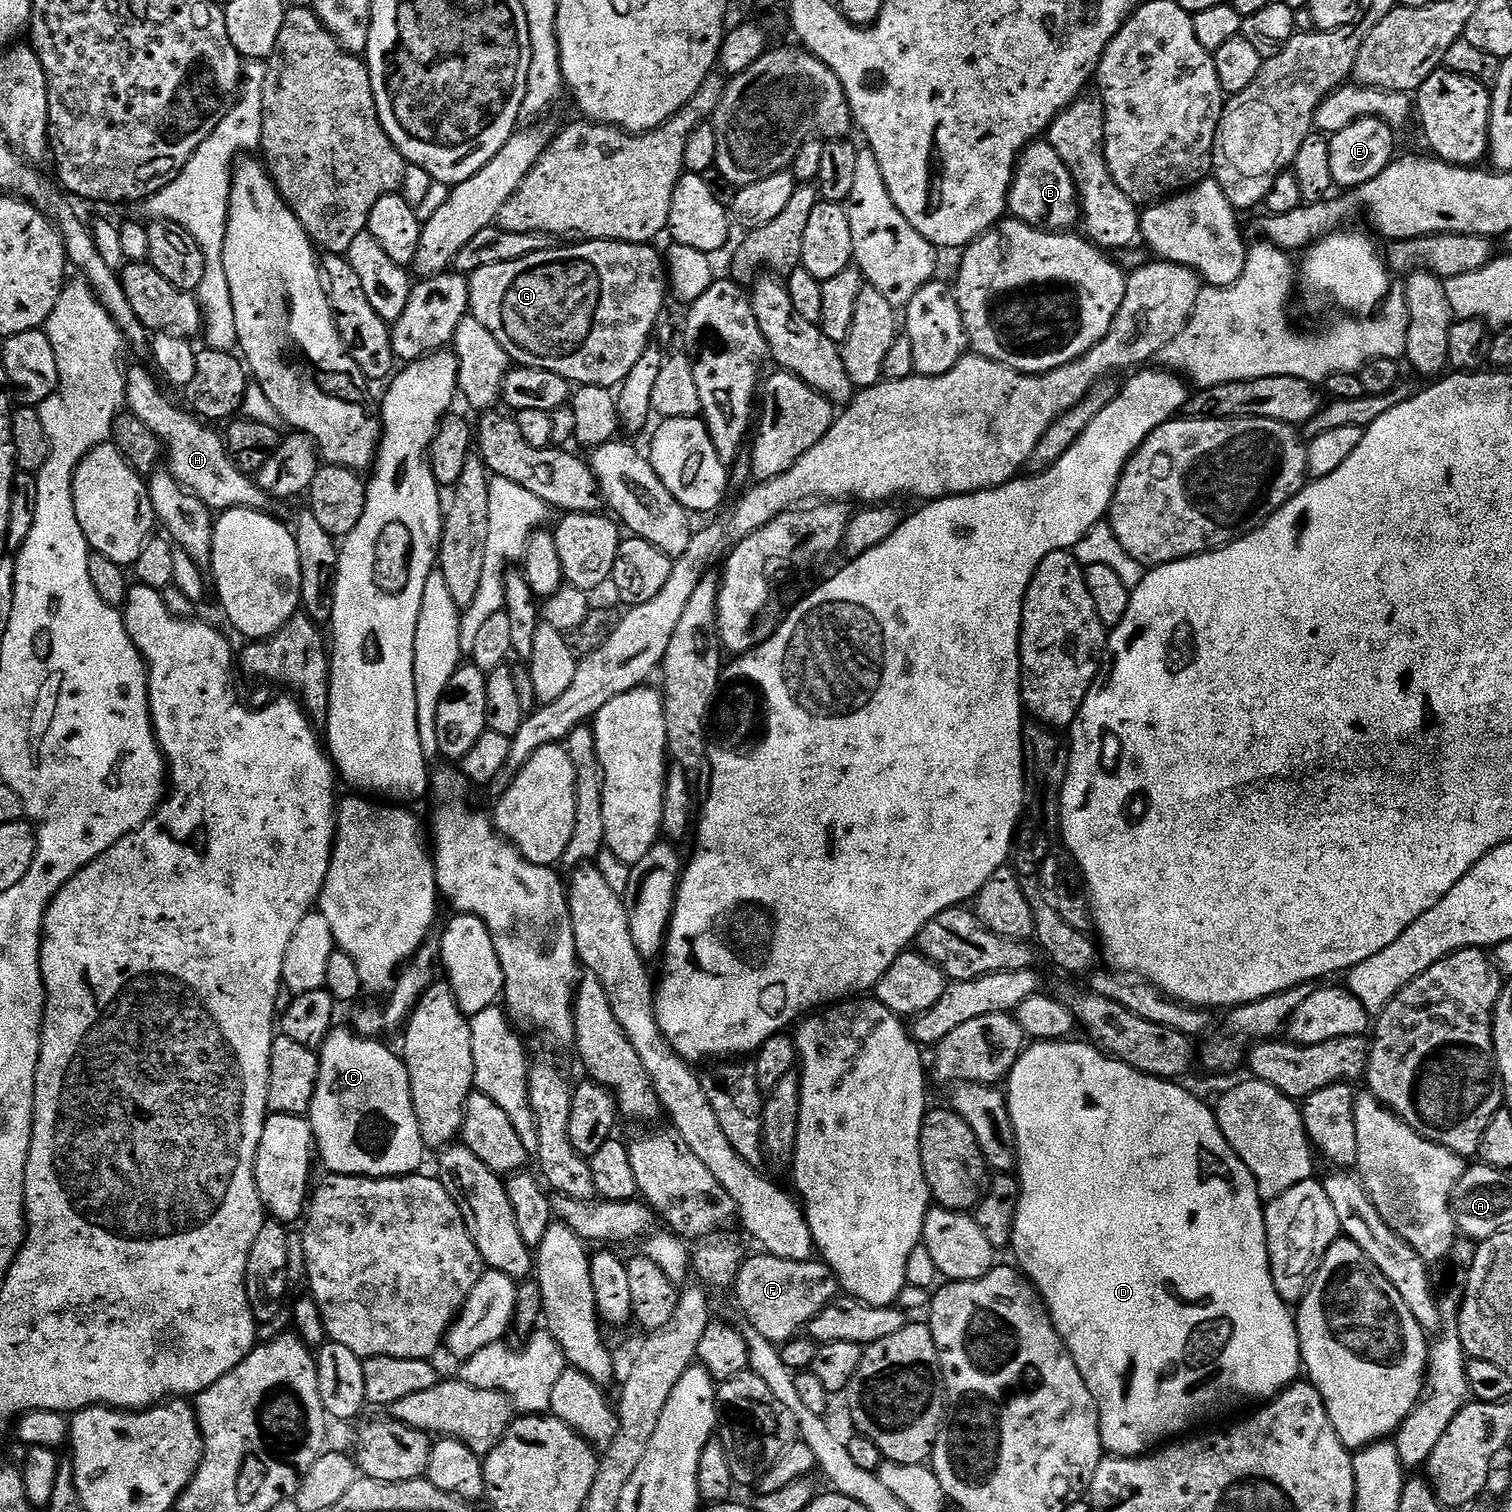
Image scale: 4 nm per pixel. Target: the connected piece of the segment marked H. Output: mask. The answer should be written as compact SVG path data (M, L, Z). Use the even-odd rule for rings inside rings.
M136 364L127 369L125 382L126 408L133 416L137 416L160 439L166 453L166 466L172 477L193 492L213 513L228 512L232 508L253 508L265 511L270 504L267 492L256 485L249 473L243 472L236 461L228 455L226 440L223 435L215 432L195 412L187 407L175 404L162 389L156 385L157 377L147 372L142 365ZM156 379L156 380L155 380ZM208 427L208 428L207 428ZM168 460L168 464L167 464Z

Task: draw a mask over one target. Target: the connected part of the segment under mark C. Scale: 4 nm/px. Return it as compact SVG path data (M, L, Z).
M340 1026L333 1027L328 1037L324 1039L324 1045L318 1050L320 1058L318 1082L316 1083L314 1098L310 1102L310 1110L306 1119L312 1126L312 1138L315 1147L318 1149L319 1163L321 1160L328 1167L327 1171L337 1176L370 1176L373 1180L385 1180L391 1176L411 1176L419 1173L421 1171L420 1163L424 1160L424 1152L426 1153L426 1138L421 1134L420 1127L418 1126L418 1118L414 1114L408 1067L405 1066L403 1059L397 1053L395 1056L386 1045L380 1044L384 1042L377 1042L372 1038L363 1038L353 1031L351 1027L348 1028L340 1028Z

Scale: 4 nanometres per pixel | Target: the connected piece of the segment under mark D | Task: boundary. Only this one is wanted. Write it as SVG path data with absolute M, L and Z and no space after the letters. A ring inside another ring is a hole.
M1036 1042L1025 1047L1006 1081L1006 1103L1016 1135L1016 1168L1020 1182L1020 1201L1010 1248L1016 1251L1015 1263L1019 1271L1039 1292L1056 1333L1063 1338L1090 1394L1094 1394L1094 1402L1100 1411L1101 1445L1107 1451L1109 1448L1113 1457L1140 1458L1149 1450L1176 1438L1171 1436L1206 1419L1208 1408L1231 1396L1271 1402L1281 1392L1293 1387L1298 1380L1296 1375L1302 1372L1300 1335L1295 1315L1274 1286L1268 1261L1264 1208L1256 1179L1240 1161L1240 1155L1226 1142L1215 1111L1186 1089L1179 1088L1179 1083L1142 1074L1121 1060L1105 1056L1091 1043L1072 1043Z

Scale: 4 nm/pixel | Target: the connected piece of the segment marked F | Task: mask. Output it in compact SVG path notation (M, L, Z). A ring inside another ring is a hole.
M756 1254L743 1261L736 1275L734 1293L740 1303L740 1312L748 1319L748 1328L758 1330L762 1338L766 1338L771 1344L783 1346L789 1340L795 1340L807 1329L808 1323L818 1318L841 1295L842 1289L836 1274L828 1269L823 1262L790 1262L782 1258L774 1258L767 1254Z

